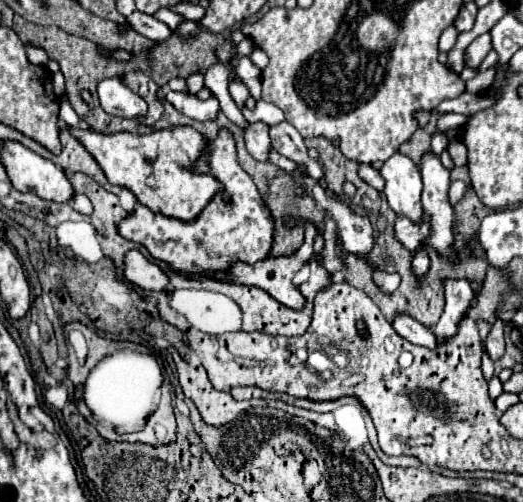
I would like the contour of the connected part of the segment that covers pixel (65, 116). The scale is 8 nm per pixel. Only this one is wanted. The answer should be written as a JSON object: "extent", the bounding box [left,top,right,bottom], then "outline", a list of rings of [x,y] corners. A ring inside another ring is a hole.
{"extent":[59,101,91,129],"outline":[[[67,101],[60,102],[59,119],[65,124],[81,129],[91,129],[87,122],[83,121],[73,110]]]}

